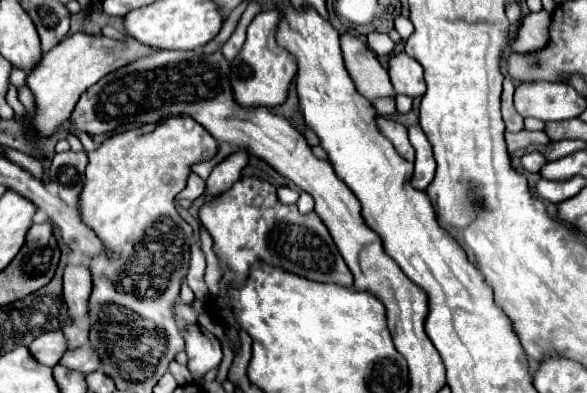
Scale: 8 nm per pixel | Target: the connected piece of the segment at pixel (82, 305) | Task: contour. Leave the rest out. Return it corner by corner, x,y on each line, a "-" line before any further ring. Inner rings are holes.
86,263
68,265
64,269
64,299
68,303
68,315
74,323
88,313
88,299
92,293
92,273

